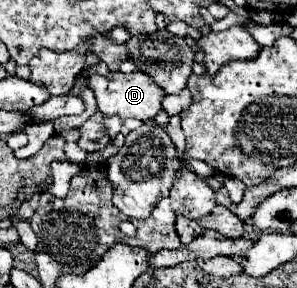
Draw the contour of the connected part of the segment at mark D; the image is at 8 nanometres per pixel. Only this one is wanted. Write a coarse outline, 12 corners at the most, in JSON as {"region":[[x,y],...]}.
{"region":[[141,71],[89,75],[105,117],[153,119],[163,91]]}

